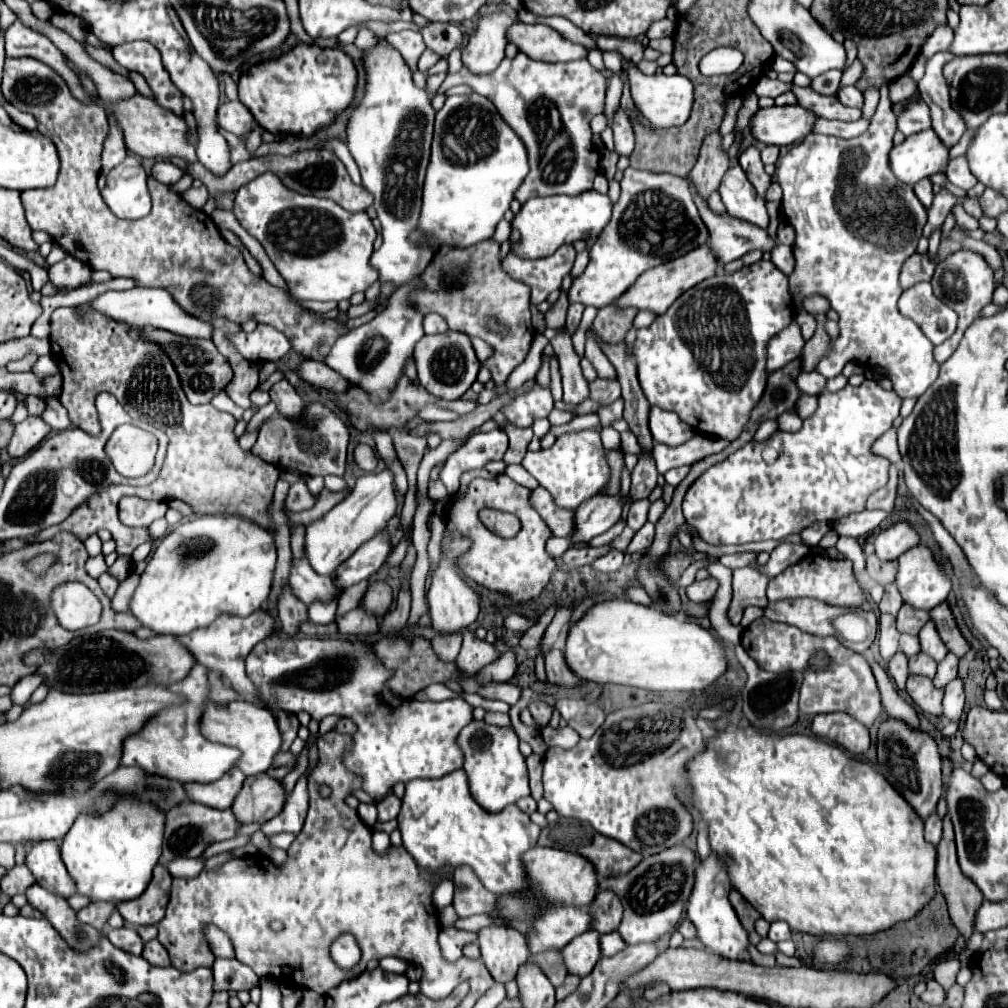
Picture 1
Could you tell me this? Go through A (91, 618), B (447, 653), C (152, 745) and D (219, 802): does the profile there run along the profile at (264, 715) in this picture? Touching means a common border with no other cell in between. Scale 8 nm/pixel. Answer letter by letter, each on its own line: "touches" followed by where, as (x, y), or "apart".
A: apart
B: apart
C: touches (219, 742)
D: touches (241, 771)

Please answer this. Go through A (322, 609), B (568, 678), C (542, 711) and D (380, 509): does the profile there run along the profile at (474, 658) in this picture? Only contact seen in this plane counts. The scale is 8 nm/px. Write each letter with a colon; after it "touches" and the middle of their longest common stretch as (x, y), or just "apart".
A: apart
B: apart
C: apart
D: apart

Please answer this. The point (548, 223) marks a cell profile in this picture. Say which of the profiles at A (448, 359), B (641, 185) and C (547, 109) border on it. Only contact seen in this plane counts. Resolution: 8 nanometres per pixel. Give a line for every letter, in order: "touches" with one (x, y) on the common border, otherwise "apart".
A: apart
B: touches (606, 225)
C: touches (557, 194)

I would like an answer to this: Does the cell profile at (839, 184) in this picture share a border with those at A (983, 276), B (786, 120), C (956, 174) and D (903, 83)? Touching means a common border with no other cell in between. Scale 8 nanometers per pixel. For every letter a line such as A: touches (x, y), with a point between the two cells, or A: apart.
A: touches (934, 356)
B: touches (800, 141)
C: apart
D: touches (888, 94)

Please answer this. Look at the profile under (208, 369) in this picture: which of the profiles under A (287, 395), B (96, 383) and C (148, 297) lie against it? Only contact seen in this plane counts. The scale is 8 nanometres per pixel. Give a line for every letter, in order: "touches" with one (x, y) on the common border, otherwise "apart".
A: apart
B: touches (171, 365)
C: touches (170, 331)

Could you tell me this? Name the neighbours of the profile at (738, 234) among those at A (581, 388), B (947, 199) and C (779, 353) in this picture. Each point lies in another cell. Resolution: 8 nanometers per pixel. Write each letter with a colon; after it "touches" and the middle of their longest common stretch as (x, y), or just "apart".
A: apart
B: apart
C: apart

